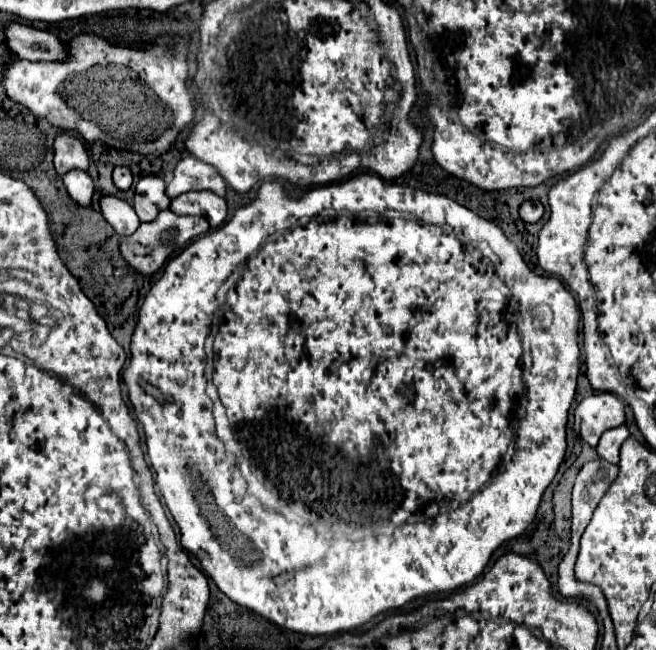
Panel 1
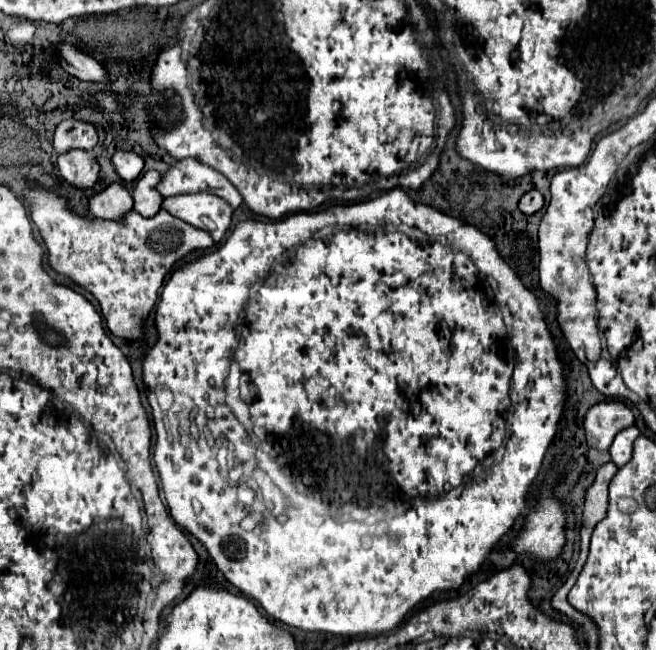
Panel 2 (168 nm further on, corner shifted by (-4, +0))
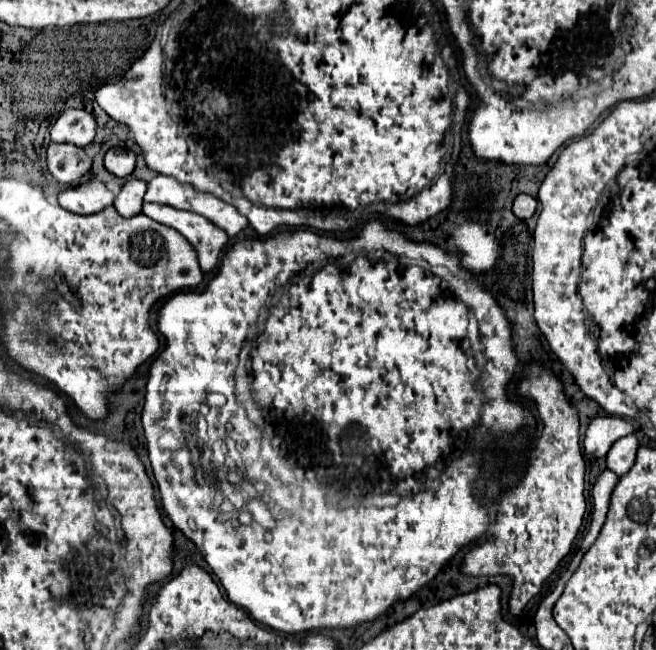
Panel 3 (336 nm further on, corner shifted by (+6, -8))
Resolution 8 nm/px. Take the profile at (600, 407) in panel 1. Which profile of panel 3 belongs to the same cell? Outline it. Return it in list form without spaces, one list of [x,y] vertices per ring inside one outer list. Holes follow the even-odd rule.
[[[594,417],[586,429],[584,453],[590,457],[606,457],[612,443],[632,431],[632,423],[622,417]]]

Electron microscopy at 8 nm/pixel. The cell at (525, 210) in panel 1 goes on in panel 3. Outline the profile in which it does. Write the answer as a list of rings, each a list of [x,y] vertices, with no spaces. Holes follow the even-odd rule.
[[[518,195],[516,201],[514,201],[512,211],[518,219],[530,219],[536,211],[536,199],[532,199],[530,195]]]

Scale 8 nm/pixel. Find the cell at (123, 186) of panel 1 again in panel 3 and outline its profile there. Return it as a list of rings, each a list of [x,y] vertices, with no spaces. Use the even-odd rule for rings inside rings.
[[[114,147],[106,153],[104,157],[104,167],[120,177],[120,179],[126,179],[128,175],[132,175],[134,171],[134,163],[136,163],[136,155],[130,151],[130,149],[120,149],[120,147]]]

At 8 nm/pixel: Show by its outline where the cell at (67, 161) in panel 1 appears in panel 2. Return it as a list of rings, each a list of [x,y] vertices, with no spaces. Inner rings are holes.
[[[66,119],[58,123],[54,133],[54,149],[64,153],[68,149],[86,149],[90,151],[98,143],[98,131],[92,123],[80,119]]]

